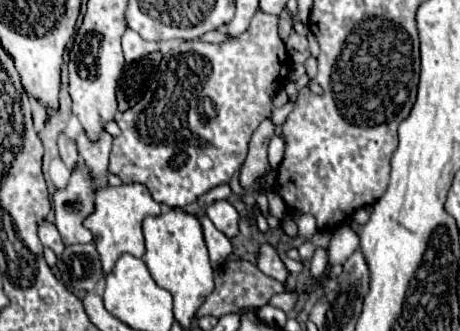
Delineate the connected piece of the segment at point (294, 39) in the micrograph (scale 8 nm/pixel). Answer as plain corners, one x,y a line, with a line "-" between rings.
294,31
290,34
286,44
296,51
306,51
308,49
307,38

